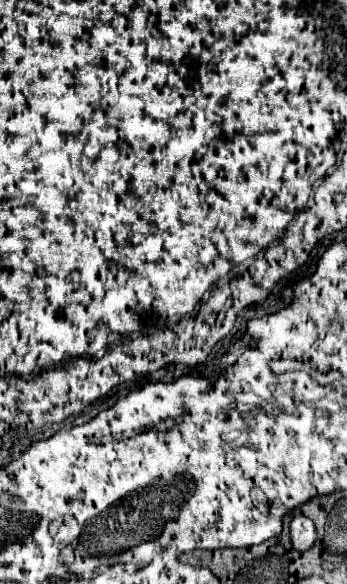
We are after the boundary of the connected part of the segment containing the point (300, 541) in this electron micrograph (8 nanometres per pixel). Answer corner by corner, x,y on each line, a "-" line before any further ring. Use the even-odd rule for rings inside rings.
300,515
300,517
294,517
292,523
290,523
290,531
292,531
292,545
294,549
298,551
304,551
304,549
310,549
316,541
316,529
314,529
314,523

